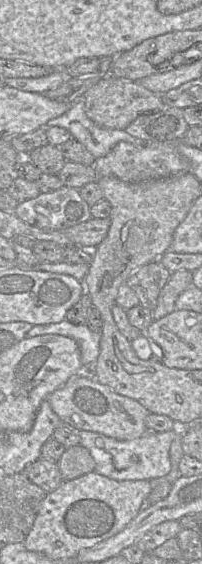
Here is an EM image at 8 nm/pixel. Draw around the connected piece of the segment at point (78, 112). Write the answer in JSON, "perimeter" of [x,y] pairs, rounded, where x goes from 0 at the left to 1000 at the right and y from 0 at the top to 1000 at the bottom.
{"perimeter":[[[411,174],[366,179],[342,195],[302,206],[243,213],[233,225],[248,223],[337,230],[351,245],[411,255],[475,282],[535,273],[599,250],[728,257],[609,229],[510,227],[470,220],[421,200]]]}

